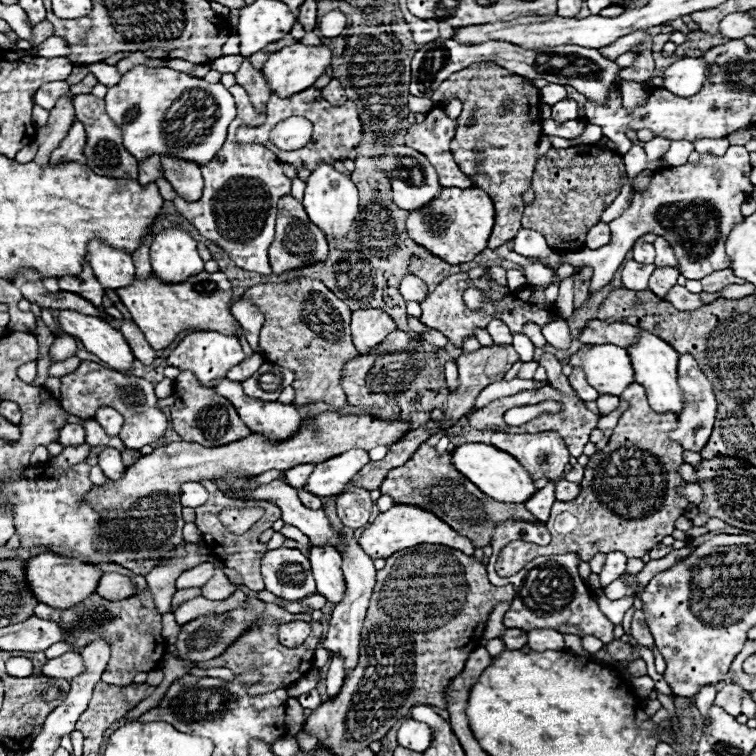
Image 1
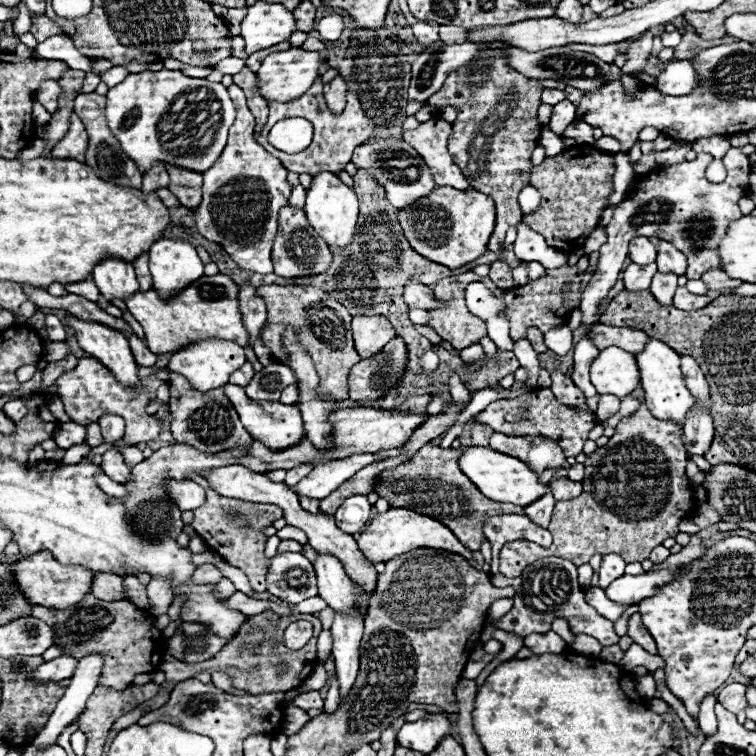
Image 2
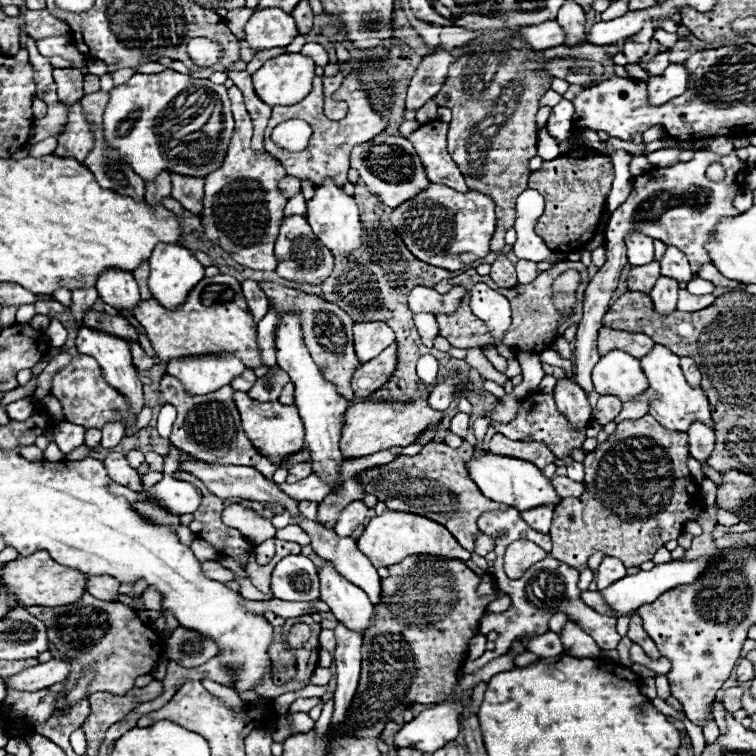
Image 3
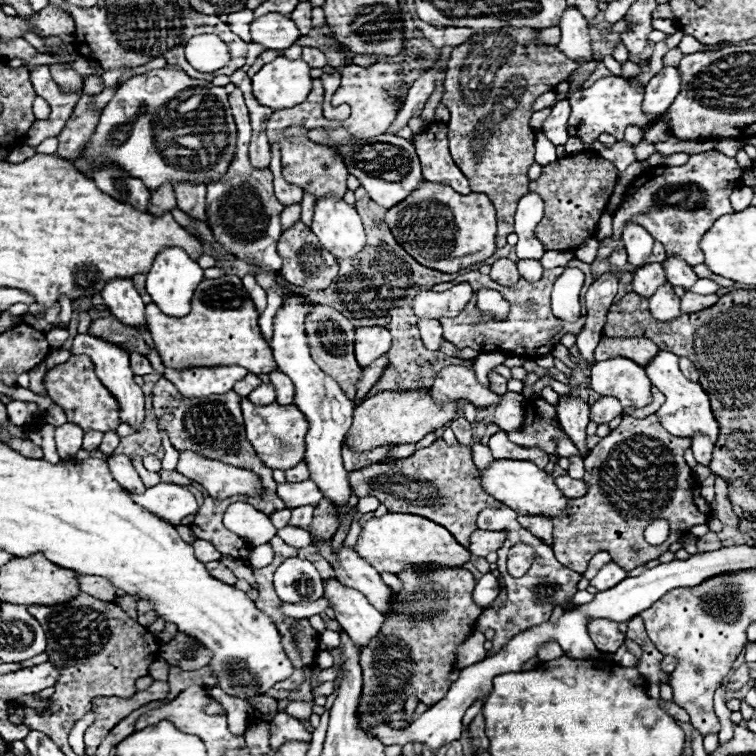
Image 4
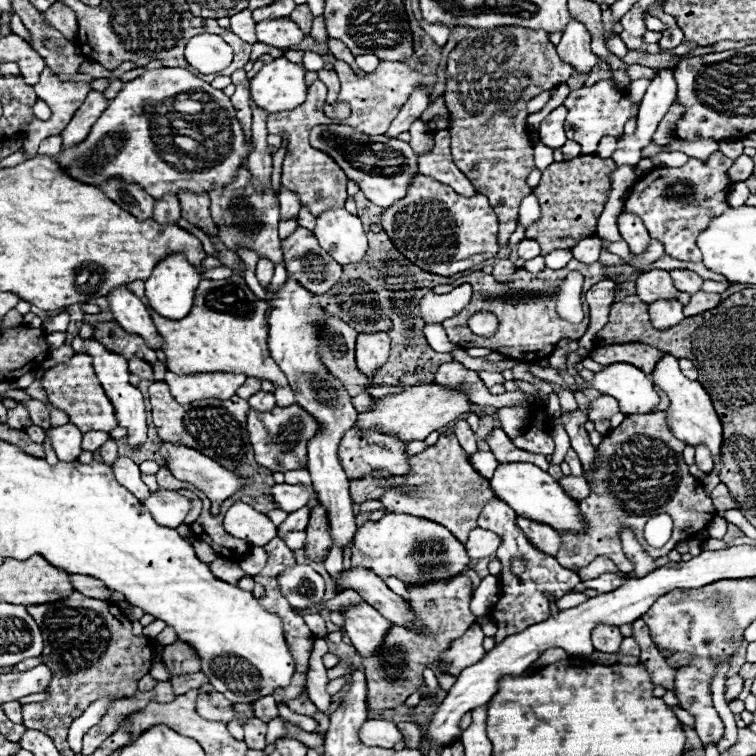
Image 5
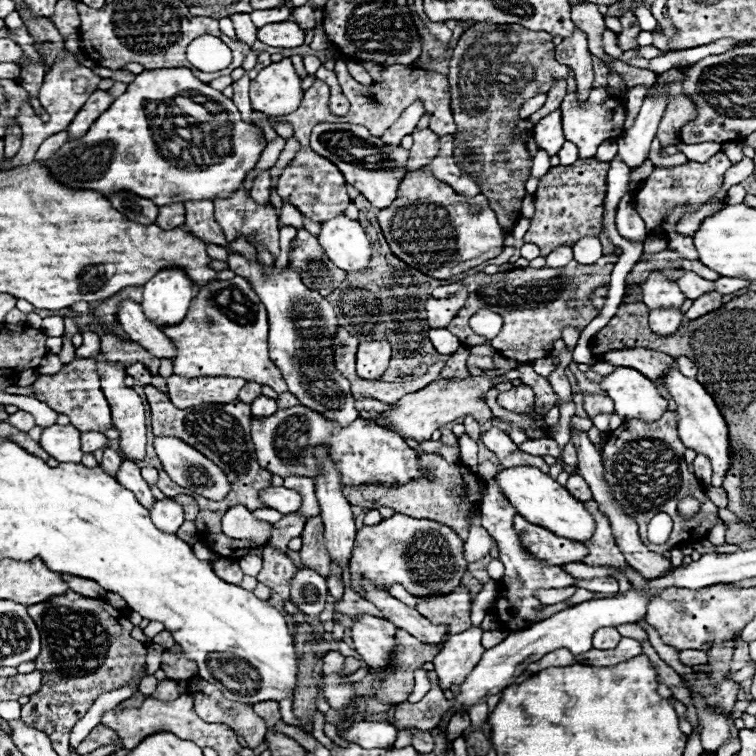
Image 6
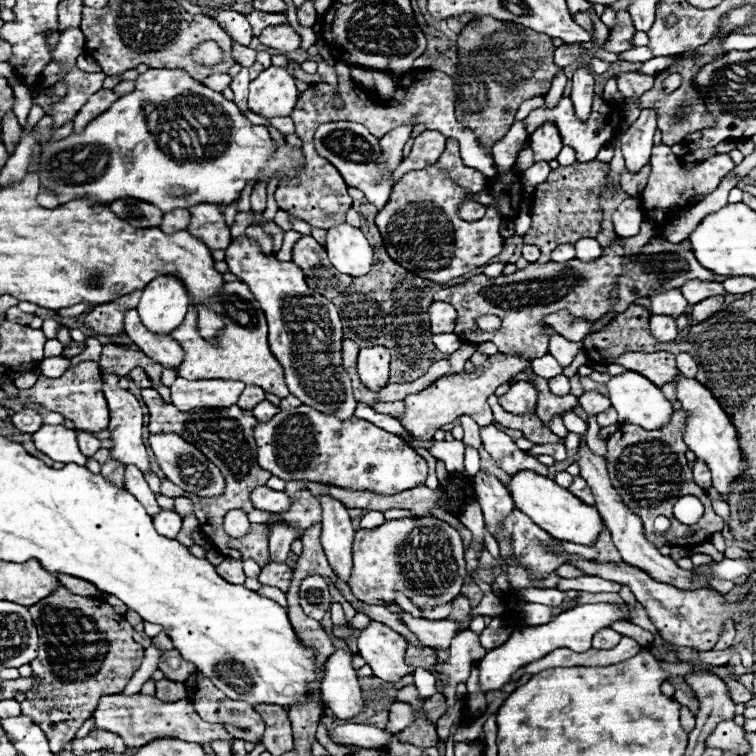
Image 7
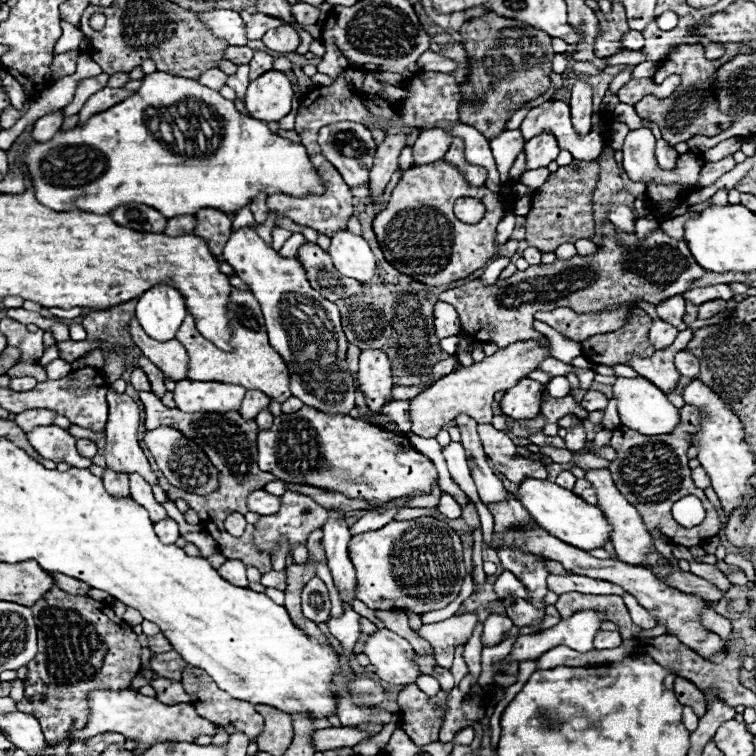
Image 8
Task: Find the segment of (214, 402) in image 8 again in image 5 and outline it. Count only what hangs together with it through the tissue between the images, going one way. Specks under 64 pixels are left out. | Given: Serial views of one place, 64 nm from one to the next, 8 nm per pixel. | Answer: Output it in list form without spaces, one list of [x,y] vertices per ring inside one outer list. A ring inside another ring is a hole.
[[[166,372],[166,382],[172,390],[172,396],[180,404],[188,404],[200,398],[220,398],[228,400],[242,386],[246,374],[232,372],[204,372],[204,374],[174,374]]]

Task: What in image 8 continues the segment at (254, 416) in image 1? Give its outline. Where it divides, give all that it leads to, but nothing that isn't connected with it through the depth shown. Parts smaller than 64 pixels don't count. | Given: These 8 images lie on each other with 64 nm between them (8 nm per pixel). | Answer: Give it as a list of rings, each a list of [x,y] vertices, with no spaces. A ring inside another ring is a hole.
[[[304,406],[292,414],[274,418],[272,428],[258,432],[258,466],[288,484],[312,484],[336,490],[348,498],[366,498],[370,504],[384,504],[404,494],[430,492],[430,484],[438,480],[438,472],[430,458],[416,452],[404,434],[388,432],[366,420],[352,416],[330,416]]]

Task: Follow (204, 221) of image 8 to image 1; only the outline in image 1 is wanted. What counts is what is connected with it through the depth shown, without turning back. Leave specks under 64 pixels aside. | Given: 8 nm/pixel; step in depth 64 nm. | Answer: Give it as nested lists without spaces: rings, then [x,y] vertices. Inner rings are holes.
[[[162,156],[162,170],[172,188],[188,202],[194,202],[200,198],[204,180],[200,174],[200,166],[194,162],[184,162],[180,158]]]

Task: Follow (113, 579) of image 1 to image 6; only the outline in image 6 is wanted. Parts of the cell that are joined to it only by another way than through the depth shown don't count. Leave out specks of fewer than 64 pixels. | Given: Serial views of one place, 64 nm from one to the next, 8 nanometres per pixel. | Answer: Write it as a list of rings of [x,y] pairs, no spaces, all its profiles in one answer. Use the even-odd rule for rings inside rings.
[[[68,576],[64,580],[68,582],[72,592],[78,592],[78,594],[88,596],[88,598],[104,598],[104,594],[106,594],[106,590],[100,590],[100,586],[96,586],[96,582],[88,580],[88,578],[72,578],[72,576]]]

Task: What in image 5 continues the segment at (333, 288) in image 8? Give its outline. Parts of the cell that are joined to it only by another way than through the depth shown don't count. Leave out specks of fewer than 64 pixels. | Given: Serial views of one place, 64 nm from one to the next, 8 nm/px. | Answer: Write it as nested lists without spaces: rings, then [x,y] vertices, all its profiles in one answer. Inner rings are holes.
[[[298,226],[284,238],[282,252],[288,276],[314,294],[328,292],[342,276],[342,266],[318,246],[308,228]]]

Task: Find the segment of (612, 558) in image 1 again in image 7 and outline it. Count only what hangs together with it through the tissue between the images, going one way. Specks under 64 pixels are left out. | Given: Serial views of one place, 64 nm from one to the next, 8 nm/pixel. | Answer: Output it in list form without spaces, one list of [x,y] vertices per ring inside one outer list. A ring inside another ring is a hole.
[[[580,576],[580,578],[564,578],[558,590],[578,590],[578,592],[620,592],[620,584],[612,580],[604,580],[598,576]]]

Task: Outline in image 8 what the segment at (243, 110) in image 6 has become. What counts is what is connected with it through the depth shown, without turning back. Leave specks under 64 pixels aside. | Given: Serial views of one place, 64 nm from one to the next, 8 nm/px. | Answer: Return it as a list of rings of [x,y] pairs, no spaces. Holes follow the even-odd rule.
[[[240,64],[238,70],[236,70],[236,74],[228,76],[228,86],[236,92],[238,100],[242,100],[242,102],[244,102],[244,94],[246,94],[248,82],[250,82],[250,80],[248,80],[248,66],[246,66],[246,64]]]

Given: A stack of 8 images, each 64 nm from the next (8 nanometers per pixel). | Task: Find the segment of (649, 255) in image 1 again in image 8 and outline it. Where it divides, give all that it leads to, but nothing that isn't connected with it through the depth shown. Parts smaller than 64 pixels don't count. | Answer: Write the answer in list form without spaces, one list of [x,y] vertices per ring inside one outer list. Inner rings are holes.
[[[616,206],[614,210],[608,212],[608,220],[616,226],[616,230],[624,230],[624,232],[634,232],[636,226],[636,214],[634,208],[630,206]]]

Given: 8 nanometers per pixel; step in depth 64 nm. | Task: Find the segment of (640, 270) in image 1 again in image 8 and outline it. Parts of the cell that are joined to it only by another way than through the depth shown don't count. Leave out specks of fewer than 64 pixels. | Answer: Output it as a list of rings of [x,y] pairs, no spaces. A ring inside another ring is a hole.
[[[676,294],[672,298],[666,298],[664,302],[658,302],[656,312],[662,320],[678,326],[682,322],[682,316],[684,316],[684,304],[686,304],[686,300],[680,294]]]

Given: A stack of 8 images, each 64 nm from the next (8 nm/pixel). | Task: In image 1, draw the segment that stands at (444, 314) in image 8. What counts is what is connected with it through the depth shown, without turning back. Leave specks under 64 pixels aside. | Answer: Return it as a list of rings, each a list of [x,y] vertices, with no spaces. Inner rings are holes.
[[[408,274],[408,276],[404,276],[402,282],[400,282],[400,294],[402,294],[406,300],[422,302],[422,300],[426,298],[426,294],[428,294],[428,288],[426,288],[426,284],[424,284],[418,276]]]

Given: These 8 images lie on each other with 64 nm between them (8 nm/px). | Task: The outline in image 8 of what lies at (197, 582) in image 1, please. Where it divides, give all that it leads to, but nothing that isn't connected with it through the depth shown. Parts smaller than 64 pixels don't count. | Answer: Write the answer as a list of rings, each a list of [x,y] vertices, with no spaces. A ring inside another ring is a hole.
[[[226,560],[226,562],[218,568],[218,574],[220,574],[222,578],[226,578],[228,582],[236,584],[236,586],[248,586],[246,566],[244,566],[240,560]]]

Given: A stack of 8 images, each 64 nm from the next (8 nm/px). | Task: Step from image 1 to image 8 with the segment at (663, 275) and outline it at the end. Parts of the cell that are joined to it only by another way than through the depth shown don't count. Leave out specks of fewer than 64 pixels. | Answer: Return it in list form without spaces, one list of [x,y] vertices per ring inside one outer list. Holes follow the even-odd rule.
[[[658,318],[658,320],[652,322],[650,342],[654,344],[656,350],[664,350],[664,348],[668,348],[668,346],[674,342],[676,334],[678,334],[678,330],[676,330],[670,322],[664,322],[664,320]]]

